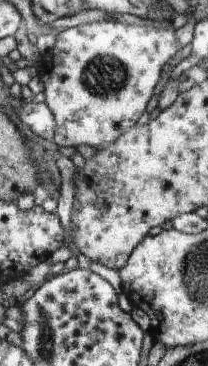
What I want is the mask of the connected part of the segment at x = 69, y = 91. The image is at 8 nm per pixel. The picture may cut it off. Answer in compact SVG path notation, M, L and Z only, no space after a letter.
M103 21L79 25L59 33L54 46L48 50L51 60L45 60L45 72L40 78L44 83L44 98L53 111L58 127L54 142L58 146L92 146L103 148L137 125L147 112L149 102L155 96L155 88L161 78L163 66L181 50L176 30L130 25L117 21Z

